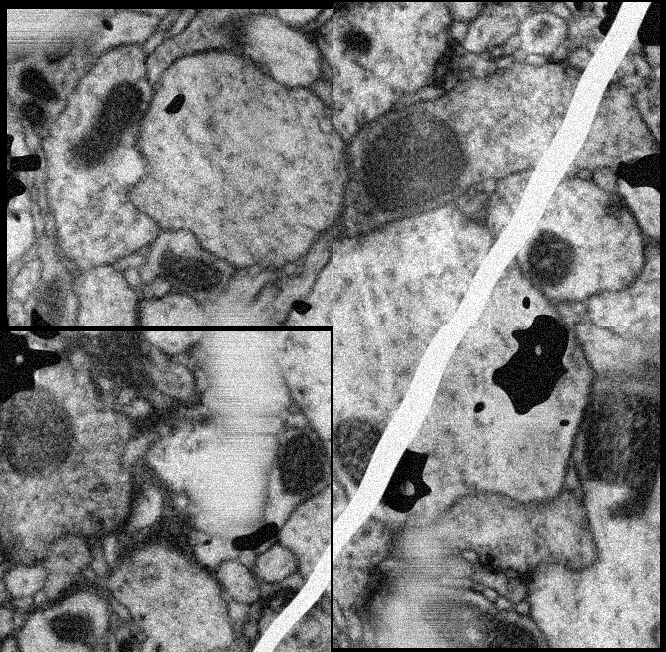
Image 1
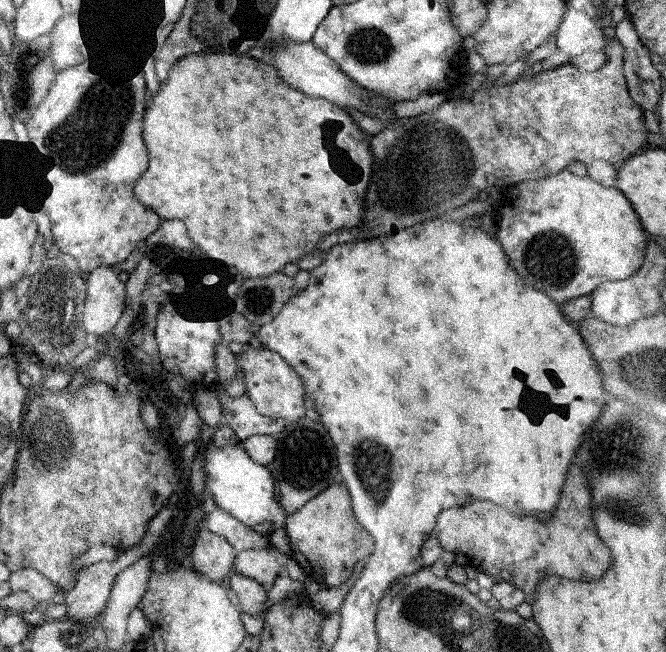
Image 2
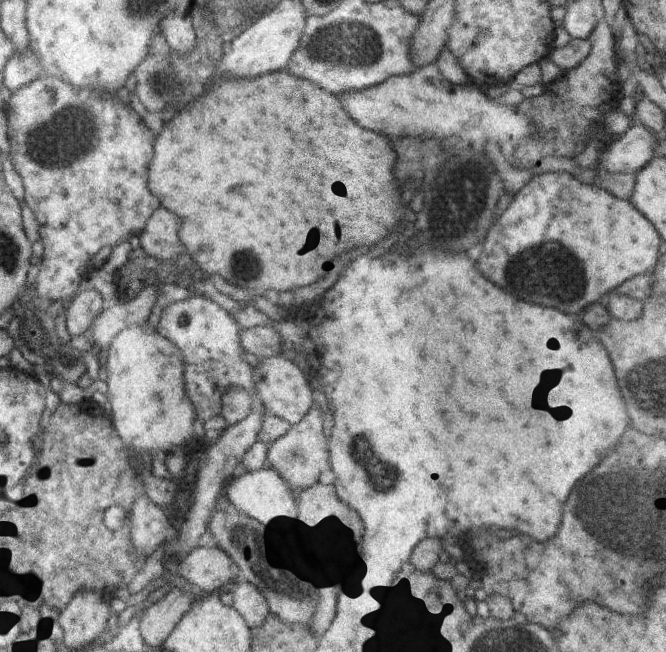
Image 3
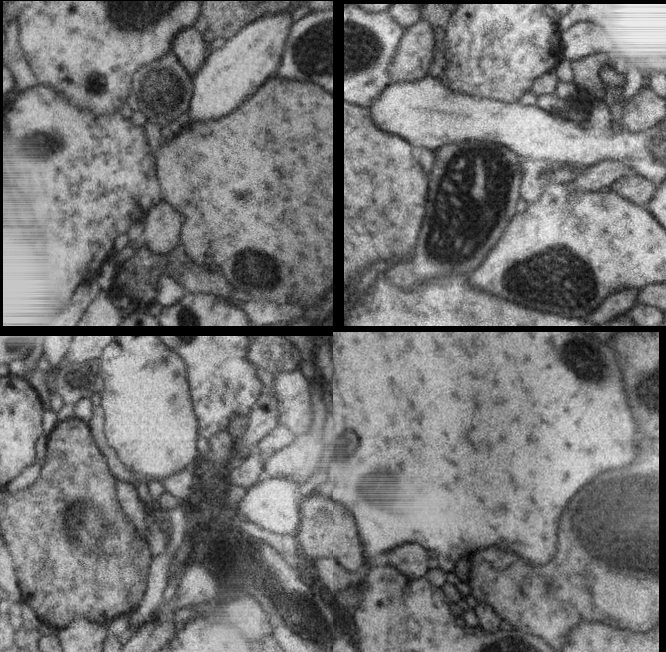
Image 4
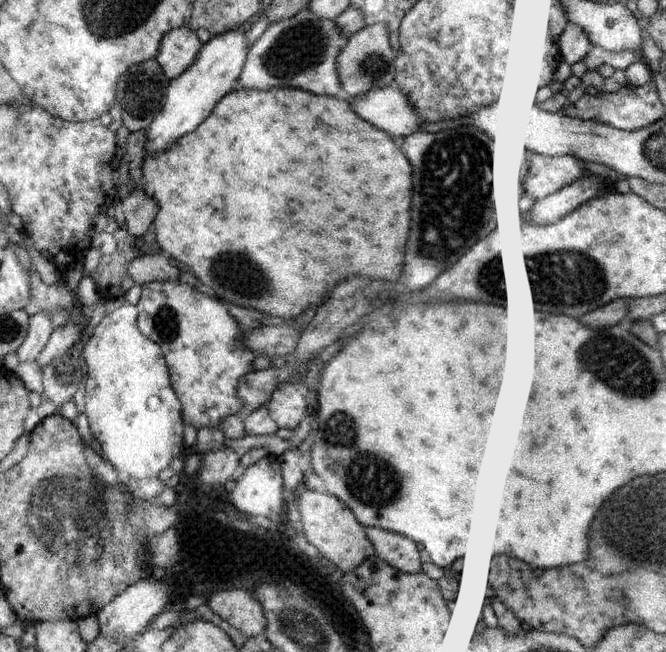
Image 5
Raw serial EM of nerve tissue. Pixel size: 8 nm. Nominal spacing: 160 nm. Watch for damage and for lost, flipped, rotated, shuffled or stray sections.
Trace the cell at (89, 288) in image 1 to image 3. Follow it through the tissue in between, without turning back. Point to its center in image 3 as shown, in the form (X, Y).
(87, 305)

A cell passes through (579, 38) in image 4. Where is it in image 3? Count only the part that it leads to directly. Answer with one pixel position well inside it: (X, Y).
(585, 11)

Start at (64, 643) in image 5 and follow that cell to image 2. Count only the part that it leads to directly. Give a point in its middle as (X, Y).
(89, 596)

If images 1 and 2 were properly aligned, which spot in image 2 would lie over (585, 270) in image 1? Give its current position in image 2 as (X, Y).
(581, 262)

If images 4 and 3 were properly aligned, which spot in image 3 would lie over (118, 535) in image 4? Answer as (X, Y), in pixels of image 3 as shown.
(119, 525)

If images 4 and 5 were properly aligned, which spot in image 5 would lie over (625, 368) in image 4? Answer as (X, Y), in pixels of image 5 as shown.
(651, 366)

